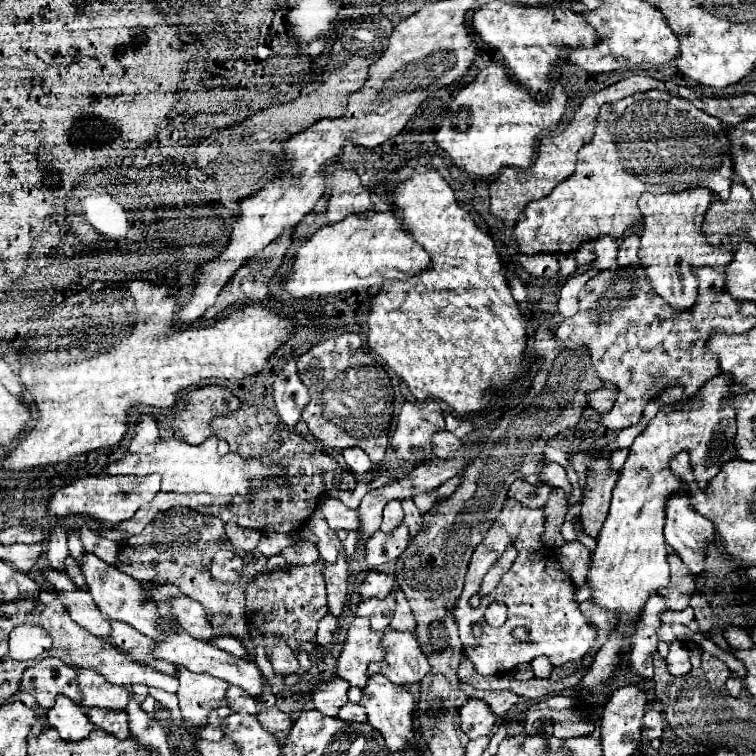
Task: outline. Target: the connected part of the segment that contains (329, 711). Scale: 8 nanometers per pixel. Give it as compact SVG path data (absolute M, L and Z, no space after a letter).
M330 677L330 679L320 679L316 683L312 683L312 703L314 709L318 709L320 713L328 715L328 717L336 717L338 709L348 701L346 699L346 691L348 691L348 683L340 677Z

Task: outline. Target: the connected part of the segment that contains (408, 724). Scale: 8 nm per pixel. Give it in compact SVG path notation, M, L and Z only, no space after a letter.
M380 673L370 675L366 687L362 689L360 705L366 709L368 723L382 733L382 737L386 741L386 747L390 747L390 751L404 751L404 747L414 741L414 735L412 735L414 699L404 685L394 685Z

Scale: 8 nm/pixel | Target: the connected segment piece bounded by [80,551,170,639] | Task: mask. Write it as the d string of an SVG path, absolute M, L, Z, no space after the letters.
M88 551L82 553L80 569L82 569L82 575L86 579L86 587L88 587L94 603L100 607L102 613L106 613L110 619L118 619L118 621L124 621L124 623L132 625L134 629L138 629L142 635L146 635L150 639L164 639L160 627L170 623L170 619L162 619L158 615L152 601L148 601L150 595L144 593L144 589L140 587L140 583L136 579L122 573L114 565L104 563L100 557L96 557L94 553L88 553Z

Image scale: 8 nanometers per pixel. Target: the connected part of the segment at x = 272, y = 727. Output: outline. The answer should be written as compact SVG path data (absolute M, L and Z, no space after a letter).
M276 707L266 709L266 711L260 711L260 713L258 713L258 721L260 721L260 725L262 725L266 731L272 731L272 733L286 731L286 729L292 727L290 715L278 711Z

